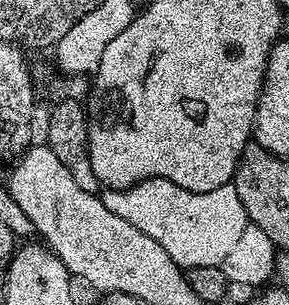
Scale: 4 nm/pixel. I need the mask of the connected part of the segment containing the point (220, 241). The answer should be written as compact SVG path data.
M151 178L130 188L110 188L102 191L100 197L111 214L119 214L135 230L143 230L147 238L155 238L185 270L219 266L249 225L247 210L243 210L243 202L239 202L239 194L231 182L219 186L219 190L192 192L175 186L175 182L167 182L167 178Z

